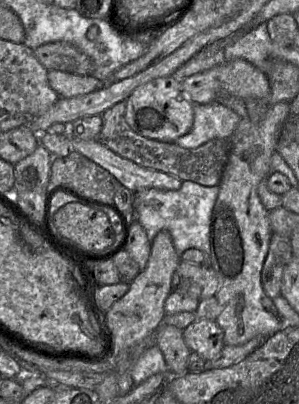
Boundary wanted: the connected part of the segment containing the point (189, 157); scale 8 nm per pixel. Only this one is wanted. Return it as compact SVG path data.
M123 101L102 114L103 126L97 139L99 142L142 167L176 176L181 181L193 181L208 187L219 186L229 156L229 138L213 139L194 149L183 148L176 143L149 139L136 133L127 123L125 113L126 102Z

